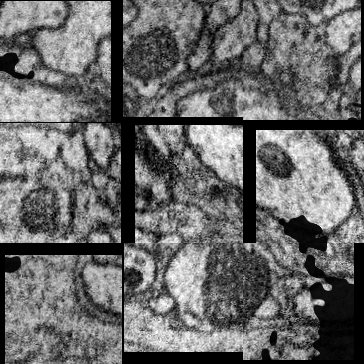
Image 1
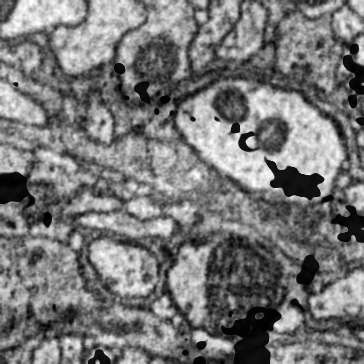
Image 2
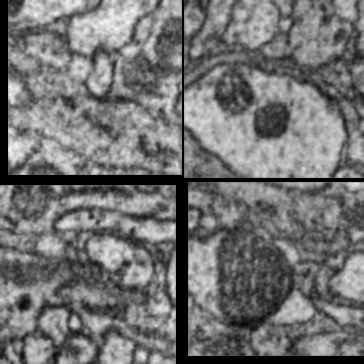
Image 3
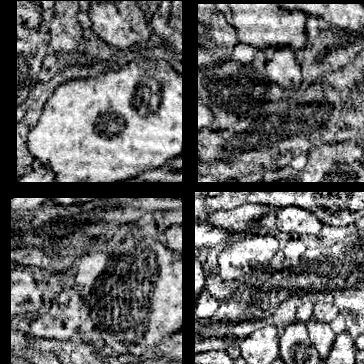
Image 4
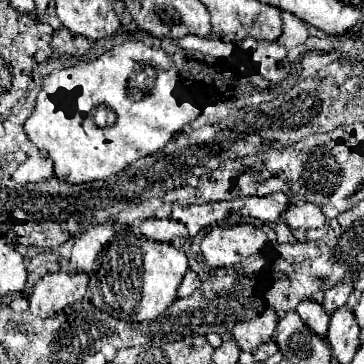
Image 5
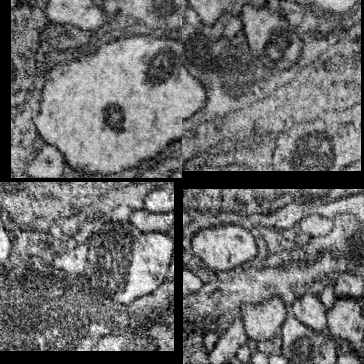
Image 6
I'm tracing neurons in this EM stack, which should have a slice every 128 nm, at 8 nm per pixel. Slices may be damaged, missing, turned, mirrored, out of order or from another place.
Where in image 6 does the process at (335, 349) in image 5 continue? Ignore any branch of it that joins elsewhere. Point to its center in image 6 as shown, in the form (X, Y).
(347, 321)

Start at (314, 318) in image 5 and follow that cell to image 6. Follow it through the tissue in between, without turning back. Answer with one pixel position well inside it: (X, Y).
(309, 310)

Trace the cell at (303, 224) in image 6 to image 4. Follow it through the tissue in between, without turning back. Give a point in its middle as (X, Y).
(291, 219)

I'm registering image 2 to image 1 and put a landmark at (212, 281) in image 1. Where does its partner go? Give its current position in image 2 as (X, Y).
(211, 294)

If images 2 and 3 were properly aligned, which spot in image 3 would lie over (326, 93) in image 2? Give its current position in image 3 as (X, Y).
(328, 88)

